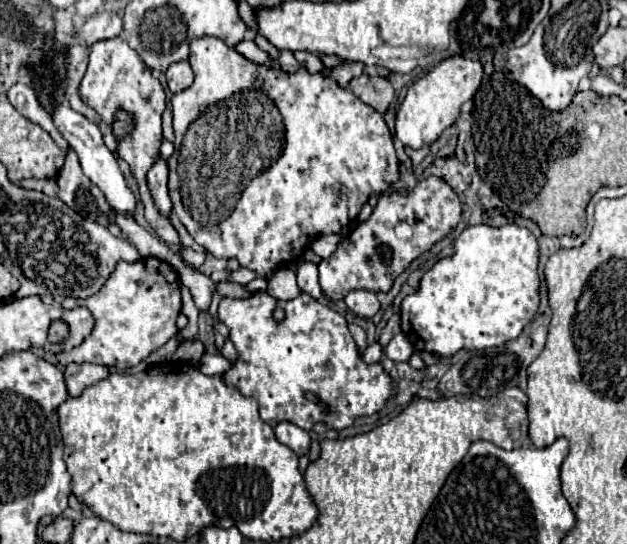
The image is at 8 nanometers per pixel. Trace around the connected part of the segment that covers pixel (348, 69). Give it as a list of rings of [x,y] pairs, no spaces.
[[[344,63],[342,67],[332,69],[332,73],[330,73],[330,75],[338,81],[338,85],[340,85],[340,87],[348,87],[350,79],[352,79],[352,77],[362,75],[364,71],[366,71],[366,65],[360,65],[360,63]]]

